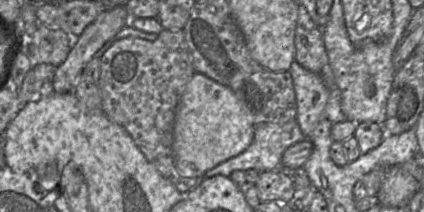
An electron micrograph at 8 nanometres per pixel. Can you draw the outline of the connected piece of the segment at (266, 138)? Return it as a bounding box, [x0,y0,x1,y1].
[204,120,306,178]

